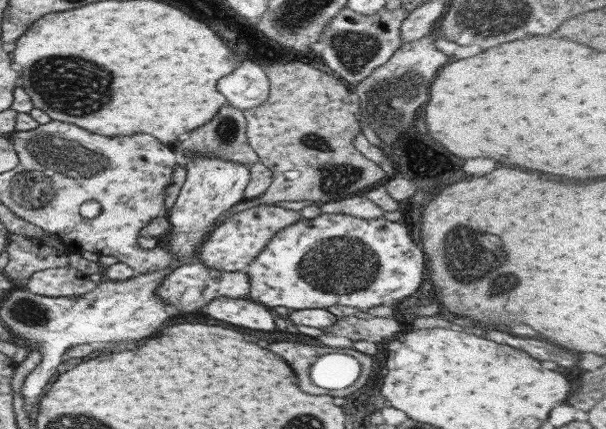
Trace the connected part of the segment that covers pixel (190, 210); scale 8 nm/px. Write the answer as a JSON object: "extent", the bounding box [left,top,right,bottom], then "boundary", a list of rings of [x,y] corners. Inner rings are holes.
{"extent":[166,154,249,265],"boundary":[[[196,154],[182,159],[185,163],[185,182],[179,189],[177,198],[166,216],[171,228],[168,235],[166,253],[176,258],[179,265],[186,265],[196,255],[203,239],[209,235],[214,220],[232,205],[243,200],[243,191],[249,182],[249,169],[240,162],[223,160],[216,156]]]}

